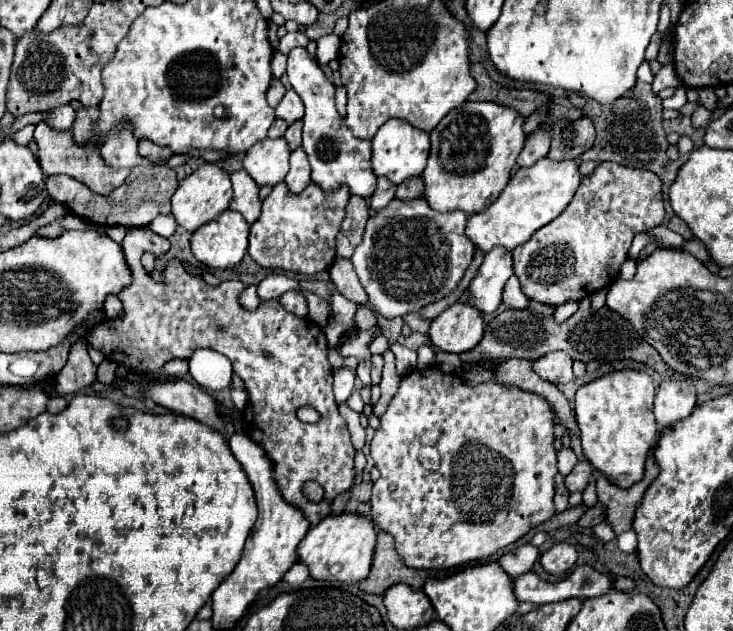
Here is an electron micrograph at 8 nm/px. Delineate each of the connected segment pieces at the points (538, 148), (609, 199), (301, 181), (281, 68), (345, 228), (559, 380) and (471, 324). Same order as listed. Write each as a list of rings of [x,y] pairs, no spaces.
[[[536,130],[526,138],[524,150],[518,156],[518,166],[534,166],[550,150],[550,134],[546,130]]]
[[[600,162],[594,172],[580,182],[570,206],[558,218],[554,218],[550,226],[542,226],[542,230],[538,230],[530,242],[514,248],[514,274],[522,284],[522,292],[528,294],[530,300],[560,306],[568,300],[582,300],[614,282],[622,262],[628,258],[632,238],[638,232],[648,232],[662,224],[664,202],[660,190],[660,178],[648,170],[626,168],[616,162]]]
[[[302,148],[294,150],[290,156],[290,172],[286,176],[286,186],[290,192],[298,194],[310,184],[310,164],[306,158],[306,152]]]
[[[276,52],[274,58],[272,58],[272,76],[280,78],[284,72],[286,72],[286,56]]]
[[[352,196],[346,206],[346,216],[342,220],[338,238],[336,238],[336,256],[350,258],[356,250],[356,246],[362,240],[364,226],[368,220],[368,202],[364,198]]]
[[[550,352],[532,364],[534,372],[552,384],[568,384],[572,374],[572,358],[566,352]]]
[[[456,302],[448,306],[442,314],[438,314],[430,322],[428,338],[432,346],[452,352],[452,354],[462,354],[472,350],[484,334],[484,322],[478,310],[470,304]]]

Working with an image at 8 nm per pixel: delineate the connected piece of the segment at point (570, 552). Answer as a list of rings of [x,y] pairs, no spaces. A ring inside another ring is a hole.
[[[554,544],[548,552],[540,556],[542,568],[554,576],[568,574],[574,568],[576,560],[578,560],[578,552],[572,544]]]

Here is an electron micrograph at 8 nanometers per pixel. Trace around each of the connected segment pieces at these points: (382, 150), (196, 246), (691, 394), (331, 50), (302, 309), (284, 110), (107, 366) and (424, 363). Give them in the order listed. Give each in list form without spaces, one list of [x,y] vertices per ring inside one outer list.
[[[388,120],[378,134],[372,138],[372,172],[376,176],[386,176],[394,184],[400,184],[412,176],[420,176],[426,158],[430,154],[430,136],[424,130],[410,126],[406,120]]]
[[[234,210],[222,212],[214,222],[200,226],[190,238],[192,254],[210,268],[232,268],[248,250],[248,224]]]
[[[664,380],[654,398],[656,422],[666,428],[686,418],[696,404],[696,388],[690,380]]]
[[[328,34],[316,40],[316,60],[320,64],[328,64],[330,60],[338,58],[340,50],[340,38],[336,34]]]
[[[290,290],[290,292],[286,292],[286,294],[282,294],[280,296],[280,304],[292,314],[296,314],[296,316],[302,316],[302,318],[306,318],[308,316],[308,304],[306,304],[306,298],[304,298],[304,294],[300,292],[300,290]]]
[[[288,90],[276,108],[276,118],[282,118],[284,122],[292,124],[296,120],[302,120],[302,114],[304,114],[302,100],[298,98],[298,94],[294,94],[294,90]]]
[[[104,360],[104,362],[98,366],[98,382],[102,382],[102,384],[112,384],[112,380],[116,378],[116,370],[118,370],[118,364],[116,364],[116,362]]]
[[[422,346],[418,350],[418,370],[424,370],[434,364],[434,350],[432,346]]]

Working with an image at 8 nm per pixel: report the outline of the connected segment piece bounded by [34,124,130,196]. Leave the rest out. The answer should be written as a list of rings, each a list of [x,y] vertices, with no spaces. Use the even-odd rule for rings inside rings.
[[[38,124],[36,126],[36,132],[34,132],[34,140],[38,142],[38,162],[44,170],[46,176],[70,176],[70,178],[76,178],[78,182],[86,184],[94,194],[110,194],[114,192],[118,186],[124,184],[126,176],[128,176],[128,168],[122,168],[122,170],[114,170],[110,166],[106,166],[102,162],[102,156],[100,156],[100,150],[98,148],[88,148],[88,146],[76,146],[74,140],[72,140],[72,132],[70,130],[62,130],[62,132],[56,132],[52,130],[50,126],[46,124]]]

